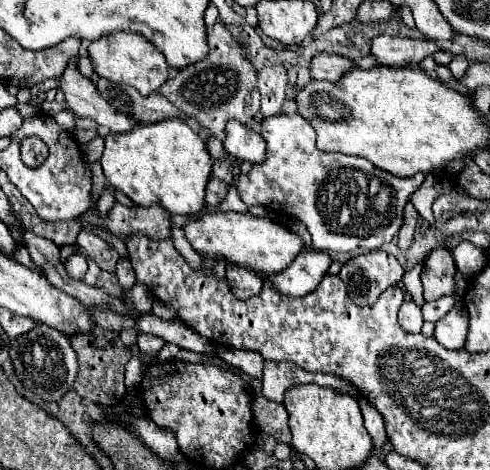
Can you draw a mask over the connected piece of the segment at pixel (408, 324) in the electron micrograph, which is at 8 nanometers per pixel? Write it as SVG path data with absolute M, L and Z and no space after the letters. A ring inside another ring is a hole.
M405 301L401 305L401 309L399 309L399 325L409 333L421 333L423 317L421 317L421 309L413 301Z

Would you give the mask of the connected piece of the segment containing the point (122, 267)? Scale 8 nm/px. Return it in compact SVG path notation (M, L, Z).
M119 259L117 261L117 279L119 279L119 283L125 291L135 285L135 271L133 271L129 259Z

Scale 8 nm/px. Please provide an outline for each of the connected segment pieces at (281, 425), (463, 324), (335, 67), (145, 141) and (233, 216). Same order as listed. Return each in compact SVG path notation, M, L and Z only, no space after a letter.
M253 397L253 419L259 431L277 439L277 443L289 443L291 433L287 427L287 411L281 403L269 401L265 397Z
M455 303L455 307L435 323L433 337L447 349L463 349L467 337L469 317L463 303Z
M317 53L311 59L311 77L313 79L327 79L337 83L343 73L353 69L355 65L347 57L337 57L335 53Z
M181 119L135 125L129 133L109 133L101 165L107 181L139 207L161 205L169 213L179 215L197 215L205 209L205 187L213 159L203 137Z
M203 213L199 219L189 221L183 231L191 247L201 257L245 265L255 273L279 273L289 265L289 261L293 261L297 253L303 251L303 239L297 233L269 221L267 217L253 217L251 213Z

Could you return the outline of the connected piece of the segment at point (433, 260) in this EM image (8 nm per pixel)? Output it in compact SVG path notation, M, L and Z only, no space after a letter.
M435 249L429 253L421 273L425 301L435 301L455 291L455 263L449 249Z

